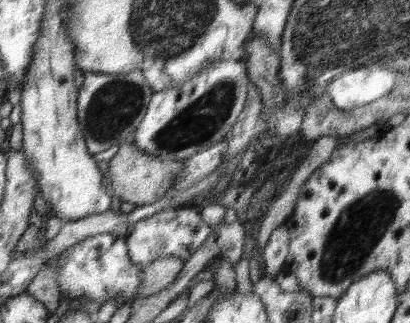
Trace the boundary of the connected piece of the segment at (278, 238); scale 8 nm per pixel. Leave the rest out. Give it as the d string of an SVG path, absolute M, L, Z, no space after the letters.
M284 224L273 230L263 253L267 266L265 269L266 275L263 275L263 279L274 281L277 274L281 272L286 264L289 243L290 236Z

